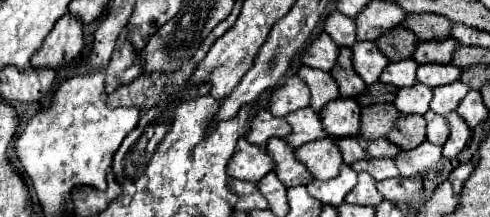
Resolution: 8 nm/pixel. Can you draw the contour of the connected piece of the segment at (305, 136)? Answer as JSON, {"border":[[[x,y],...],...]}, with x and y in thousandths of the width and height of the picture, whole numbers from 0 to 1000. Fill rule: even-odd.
{"border":[[[620,493],[616,512],[600,512],[596,530],[584,539],[584,558],[596,576],[596,613],[584,631],[584,650],[600,687],[616,677],[629,650],[661,641],[669,622],[657,585],[657,558],[653,558],[649,521],[641,521],[637,493]]]}

